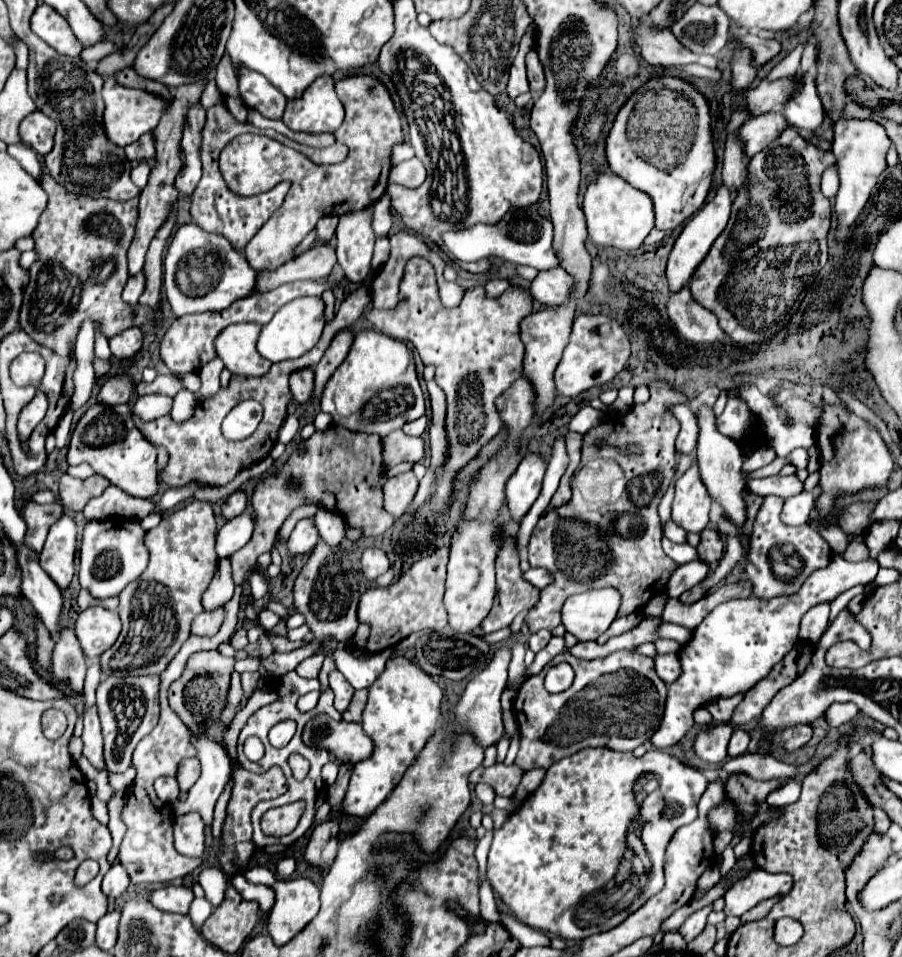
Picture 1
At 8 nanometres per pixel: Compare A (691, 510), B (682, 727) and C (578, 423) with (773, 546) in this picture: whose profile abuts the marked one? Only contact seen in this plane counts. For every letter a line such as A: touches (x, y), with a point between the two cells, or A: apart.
A: apart
B: touches (801, 585)
C: apart

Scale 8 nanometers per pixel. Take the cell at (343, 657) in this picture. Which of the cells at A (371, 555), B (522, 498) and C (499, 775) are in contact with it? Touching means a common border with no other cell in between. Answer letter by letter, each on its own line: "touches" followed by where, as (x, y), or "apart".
A: apart
B: apart
C: apart

